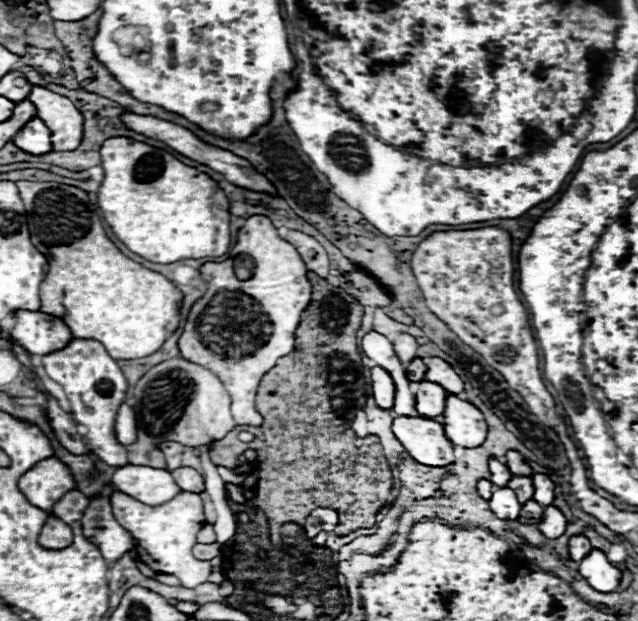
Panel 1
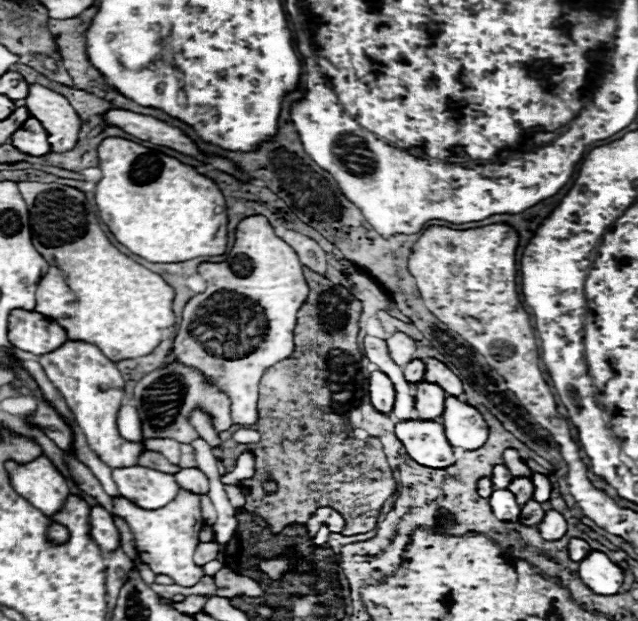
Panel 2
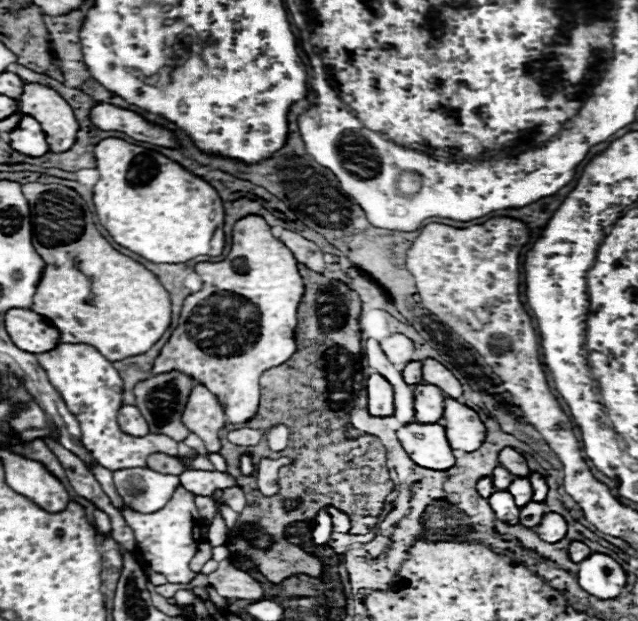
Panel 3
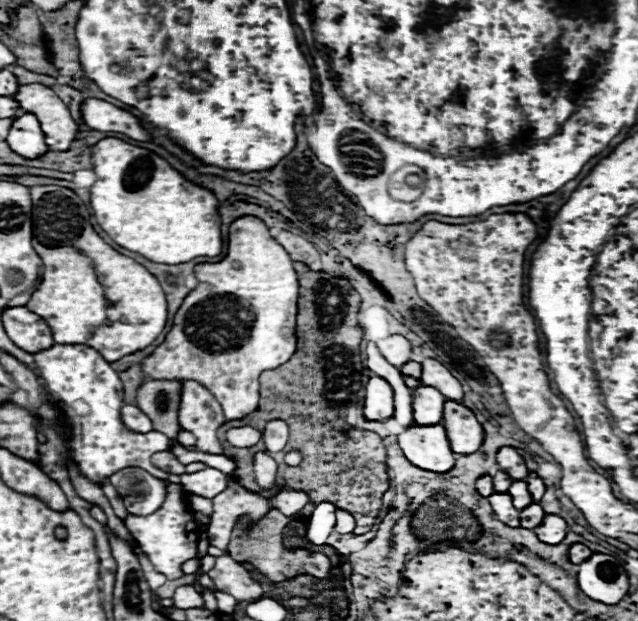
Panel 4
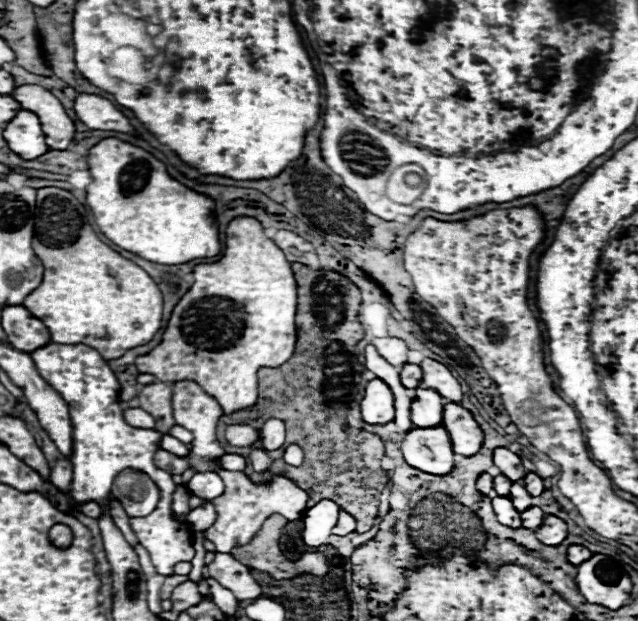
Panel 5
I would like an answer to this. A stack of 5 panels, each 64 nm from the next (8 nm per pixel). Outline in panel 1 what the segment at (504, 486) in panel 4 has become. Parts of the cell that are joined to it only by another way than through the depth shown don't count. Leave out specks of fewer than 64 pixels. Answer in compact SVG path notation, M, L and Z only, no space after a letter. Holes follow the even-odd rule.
M490 458L488 460L488 470L490 470L490 482L494 484L494 486L498 486L498 488L504 488L508 482L510 482L510 478L512 478L512 472L506 468L506 464L502 464L500 460L496 460L496 458Z

